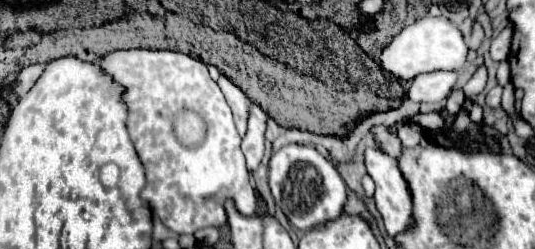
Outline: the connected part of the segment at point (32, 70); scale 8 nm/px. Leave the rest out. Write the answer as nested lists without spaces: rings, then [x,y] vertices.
[[[28,65],[18,71],[16,79],[18,79],[20,93],[26,93],[32,87],[32,83],[36,83],[36,79],[40,77],[40,71],[42,71],[42,65]]]

